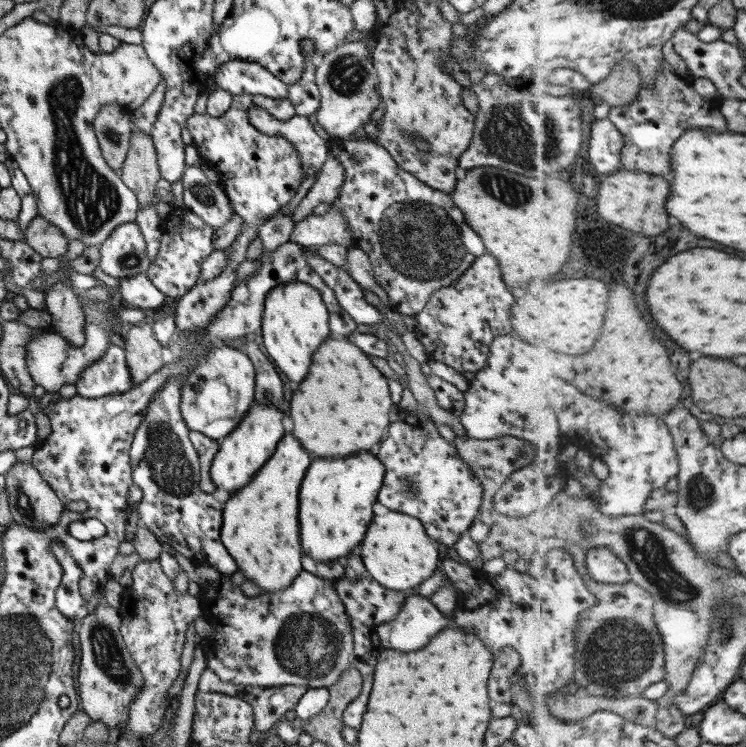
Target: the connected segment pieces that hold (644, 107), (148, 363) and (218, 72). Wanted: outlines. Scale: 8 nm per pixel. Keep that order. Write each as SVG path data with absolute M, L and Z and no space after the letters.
M664 59L662 72L655 82L644 82L637 100L628 106L615 106L610 110L611 122L624 134L626 145L622 150L623 168L631 171L649 172L675 180L673 172L673 148L683 132L690 128L713 126L717 132L727 132L727 120L720 107L721 98L707 100L691 85L688 76L674 71Z
M141 323L127 327L118 341L133 387L146 381L163 364L162 346L155 340L149 325Z
M231 59L222 62L211 74L216 88L233 96L261 95L285 99L286 84L260 64Z

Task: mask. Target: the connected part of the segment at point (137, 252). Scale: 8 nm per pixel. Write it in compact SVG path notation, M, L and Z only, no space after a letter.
M134 222L118 224L99 247L98 267L115 279L144 274L149 267L146 244Z

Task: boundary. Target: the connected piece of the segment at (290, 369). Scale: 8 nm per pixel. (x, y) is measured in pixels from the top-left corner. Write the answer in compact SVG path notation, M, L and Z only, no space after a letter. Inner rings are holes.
M303 282L279 284L264 294L263 314L258 332L267 356L291 382L303 380L303 376L307 374L309 356L323 339L332 335L327 322L327 310L320 293Z

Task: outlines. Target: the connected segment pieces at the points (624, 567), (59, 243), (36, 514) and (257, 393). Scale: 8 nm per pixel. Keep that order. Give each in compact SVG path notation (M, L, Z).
M609 547L588 549L585 561L590 575L603 583L627 583L632 580L628 564Z
M34 216L22 233L24 244L41 258L61 258L67 251L69 239L65 239L58 228L40 216Z
M30 461L15 462L4 474L4 489L8 496L8 509L12 516L12 522L21 527L27 527L32 530L42 530L45 527L51 527L59 521L60 514L65 511L83 512L87 504L83 500L71 500L67 504L57 498L57 495L51 490L51 487L39 476L39 473Z
M252 337L246 338L243 348L255 372L254 400L266 405L275 404L275 408L279 408L283 398L283 382L279 380L275 368L263 352L257 349Z

